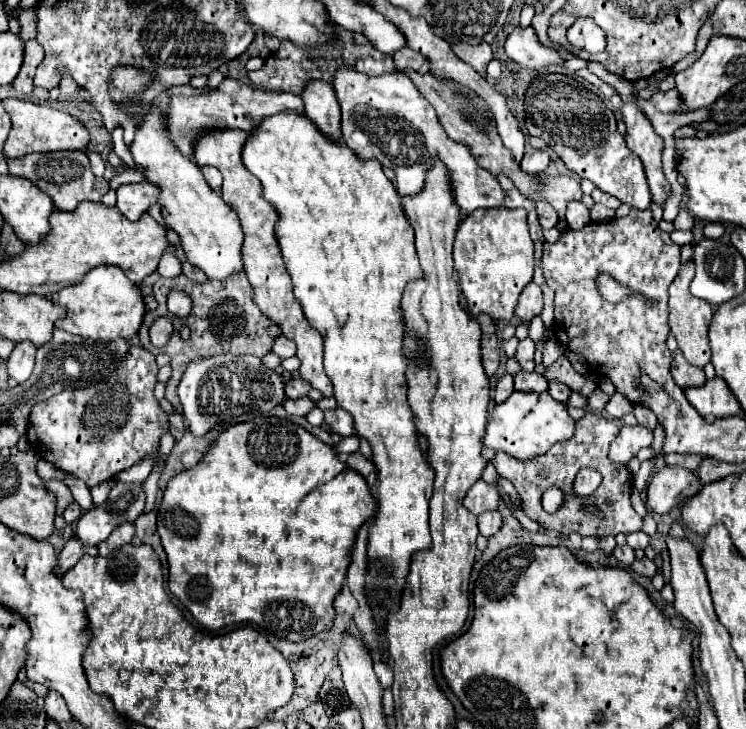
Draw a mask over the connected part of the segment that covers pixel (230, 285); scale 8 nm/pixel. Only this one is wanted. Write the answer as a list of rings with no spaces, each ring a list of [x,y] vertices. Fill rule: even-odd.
[[[238,272],[234,274],[234,278],[228,278],[226,282],[204,282],[204,284],[196,284],[196,282],[190,282],[190,278],[186,278],[184,274],[178,276],[178,278],[158,278],[156,284],[154,284],[154,296],[158,300],[158,308],[154,312],[148,312],[146,318],[144,318],[144,324],[142,324],[142,330],[138,334],[140,338],[140,344],[148,350],[148,328],[150,324],[154,322],[154,318],[162,316],[162,308],[166,308],[166,296],[168,296],[168,290],[184,290],[186,294],[190,294],[192,298],[192,312],[188,318],[180,320],[180,318],[174,318],[172,316],[172,322],[174,322],[174,332],[172,332],[172,338],[170,342],[162,348],[164,354],[172,356],[172,376],[170,380],[166,382],[166,400],[174,406],[176,412],[182,412],[182,406],[180,406],[180,400],[178,400],[178,382],[184,374],[184,370],[188,368],[188,362],[192,362],[194,358],[204,358],[204,356],[216,356],[216,354],[226,354],[226,352],[232,352],[232,354],[252,354],[252,356],[258,356],[262,358],[264,354],[270,352],[270,346],[274,342],[276,336],[280,336],[280,330],[278,326],[266,318],[256,302],[254,302],[254,290],[246,278],[244,272]],[[226,314],[232,314],[234,318],[228,320],[226,324]],[[188,326],[192,330],[192,336],[188,340],[182,340],[180,338],[180,330]]]

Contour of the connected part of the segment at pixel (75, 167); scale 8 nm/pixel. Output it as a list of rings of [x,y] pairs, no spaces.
[[[46,152],[46,154],[28,154],[22,158],[8,160],[8,170],[12,176],[22,176],[54,198],[58,210],[74,210],[82,200],[100,202],[100,198],[108,192],[108,182],[104,178],[96,178],[90,170],[90,162],[86,152]]]

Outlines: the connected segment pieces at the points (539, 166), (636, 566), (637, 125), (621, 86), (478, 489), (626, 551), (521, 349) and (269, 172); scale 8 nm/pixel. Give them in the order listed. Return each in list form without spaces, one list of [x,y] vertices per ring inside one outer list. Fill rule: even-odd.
[[[528,148],[526,154],[524,154],[524,158],[522,158],[522,162],[520,162],[520,166],[524,170],[528,170],[530,174],[540,174],[540,172],[546,170],[548,162],[550,162],[550,154],[546,150]]]
[[[642,558],[642,560],[636,560],[634,564],[632,564],[632,570],[636,572],[636,574],[640,574],[640,576],[646,576],[646,578],[654,578],[656,576],[656,572],[658,572],[658,568],[656,568],[656,564],[652,562],[652,560],[648,560],[648,558]]]
[[[624,104],[620,108],[622,120],[626,124],[626,144],[642,160],[648,178],[650,194],[654,202],[664,206],[670,196],[670,186],[662,174],[662,138],[654,132],[648,118],[636,104]]]
[[[588,62],[588,70],[594,72],[598,78],[602,78],[604,82],[612,84],[612,86],[620,92],[620,96],[622,96],[624,102],[636,102],[636,100],[634,100],[634,88],[632,88],[632,84],[630,84],[628,80],[622,80],[622,78],[610,74],[606,68],[602,68],[602,66],[596,64],[596,62]]]
[[[478,480],[466,494],[464,506],[472,510],[472,514],[482,514],[484,510],[496,510],[498,508],[498,488],[486,484],[484,480]]]
[[[624,544],[624,546],[616,546],[612,554],[616,556],[616,560],[618,560],[618,562],[622,562],[622,564],[626,564],[626,566],[630,566],[630,564],[636,560],[634,550],[632,550],[628,544]]]
[[[532,338],[520,340],[518,350],[516,350],[516,360],[520,362],[520,366],[526,372],[532,372],[534,370],[534,352],[536,352],[536,344],[534,344]]]
[[[294,110],[262,118],[242,148],[242,162],[262,182],[264,198],[280,212],[276,226],[278,244],[288,274],[292,276],[294,296],[302,304],[310,326],[324,338],[324,370],[334,384],[334,398],[340,408],[352,414],[356,432],[372,444],[374,464],[378,468],[378,514],[376,522],[370,526],[368,562],[374,562],[374,570],[384,570],[386,560],[390,560],[390,578],[370,574],[366,586],[390,590],[392,598],[386,606],[396,610],[410,556],[416,550],[428,548],[432,542],[428,530],[428,500],[434,472],[416,444],[414,420],[406,400],[406,360],[402,354],[402,292],[408,280],[422,278],[414,230],[404,216],[396,188],[382,172],[382,164],[376,160],[360,160],[354,150],[320,134],[318,126],[310,122],[308,116]]]

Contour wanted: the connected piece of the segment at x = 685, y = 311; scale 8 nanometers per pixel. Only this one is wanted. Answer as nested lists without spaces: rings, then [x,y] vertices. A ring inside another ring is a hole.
[[[688,262],[684,264],[684,268],[680,268],[676,280],[670,284],[670,332],[674,334],[676,342],[678,342],[678,348],[680,352],[684,354],[684,358],[692,364],[692,366],[698,366],[698,368],[704,368],[708,362],[710,362],[710,344],[708,344],[708,326],[710,326],[710,320],[712,320],[712,306],[706,302],[706,300],[700,300],[696,296],[690,294],[688,286],[694,278],[694,262]]]

